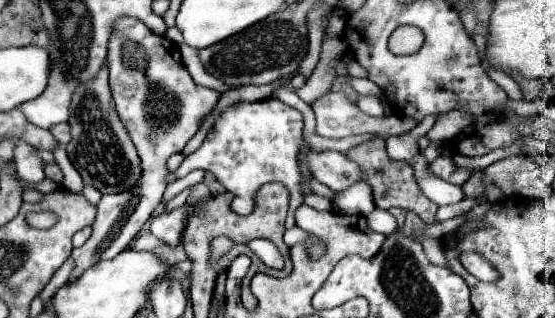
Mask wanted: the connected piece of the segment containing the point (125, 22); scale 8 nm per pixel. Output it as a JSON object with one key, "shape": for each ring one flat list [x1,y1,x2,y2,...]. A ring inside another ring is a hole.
{"shape":[[121,16,115,20,109,38,107,66,117,114,141,156,143,180,131,192,111,194,99,200,91,238,81,248,75,248,71,252,77,264,71,280,81,276,93,264,117,256,141,232,143,224,151,218,167,188,163,180,167,174,167,158,183,150,183,146,199,130,203,118,219,100,219,92,193,82,181,62,179,46,165,36,153,34,139,18]]}

